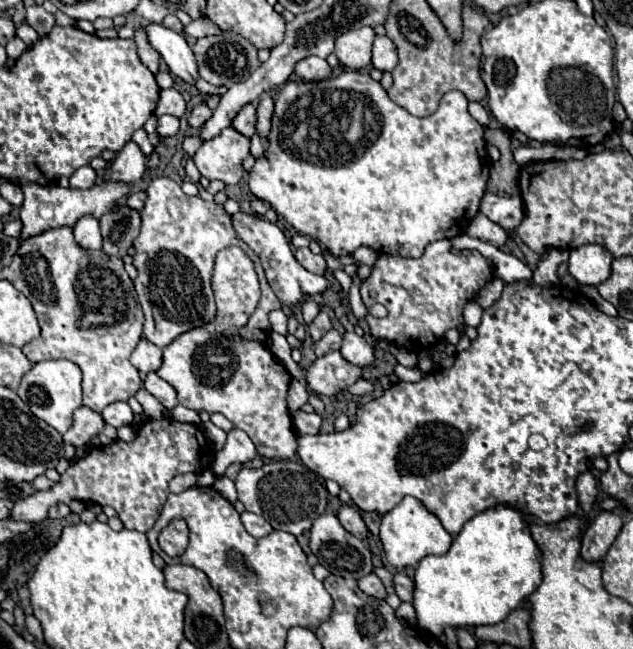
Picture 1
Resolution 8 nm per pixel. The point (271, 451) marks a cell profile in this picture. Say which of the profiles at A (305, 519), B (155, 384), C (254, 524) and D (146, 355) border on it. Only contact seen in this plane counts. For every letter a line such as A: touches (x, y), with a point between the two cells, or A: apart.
A: touches (277, 459)
B: touches (170, 384)
C: apart
D: touches (162, 360)

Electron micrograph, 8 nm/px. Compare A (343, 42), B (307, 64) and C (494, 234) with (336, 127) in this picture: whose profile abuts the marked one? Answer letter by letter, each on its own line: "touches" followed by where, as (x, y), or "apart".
A: touches (355, 70)
B: touches (313, 81)
C: touches (471, 220)

